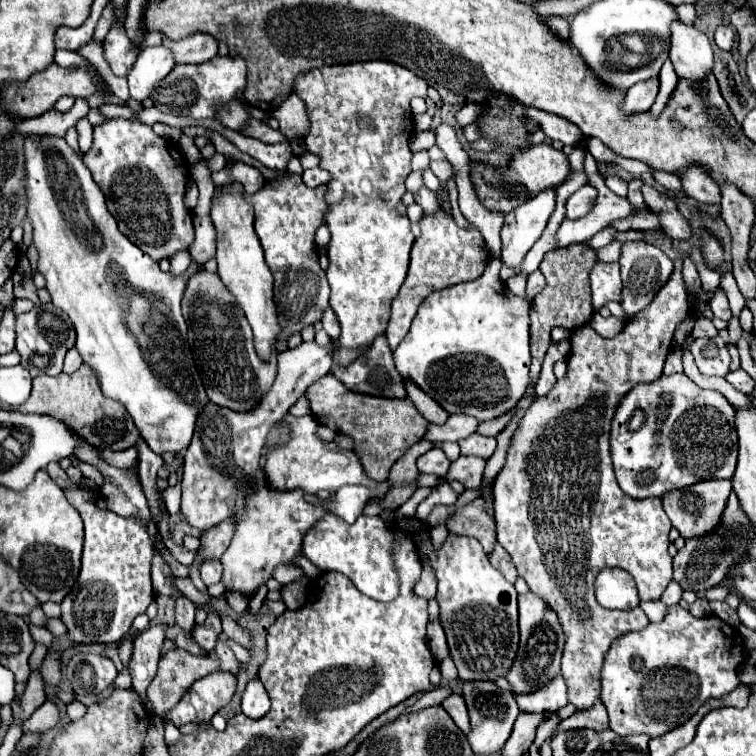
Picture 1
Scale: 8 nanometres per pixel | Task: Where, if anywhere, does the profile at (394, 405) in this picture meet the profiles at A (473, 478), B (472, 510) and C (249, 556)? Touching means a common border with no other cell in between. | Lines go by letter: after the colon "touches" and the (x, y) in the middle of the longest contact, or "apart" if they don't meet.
A: apart
B: apart
C: touches (315, 381)

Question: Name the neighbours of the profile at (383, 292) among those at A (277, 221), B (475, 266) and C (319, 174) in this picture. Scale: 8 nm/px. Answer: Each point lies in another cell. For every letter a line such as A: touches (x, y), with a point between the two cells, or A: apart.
A: touches (326, 203)
B: touches (400, 286)
C: touches (326, 171)

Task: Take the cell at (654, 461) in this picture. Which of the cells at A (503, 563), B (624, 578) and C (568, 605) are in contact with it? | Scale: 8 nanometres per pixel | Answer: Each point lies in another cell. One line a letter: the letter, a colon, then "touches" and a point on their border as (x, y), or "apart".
A: apart
B: apart
C: touches (622, 489)

